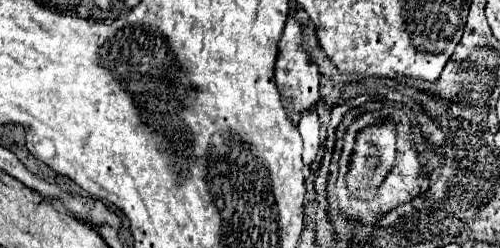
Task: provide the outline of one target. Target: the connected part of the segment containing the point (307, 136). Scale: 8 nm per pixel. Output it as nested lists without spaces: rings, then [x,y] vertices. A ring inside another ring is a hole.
[[[309,109],[301,115],[299,131],[301,131],[303,143],[305,143],[303,161],[309,165],[317,157],[317,149],[319,149],[319,115],[315,109]]]

